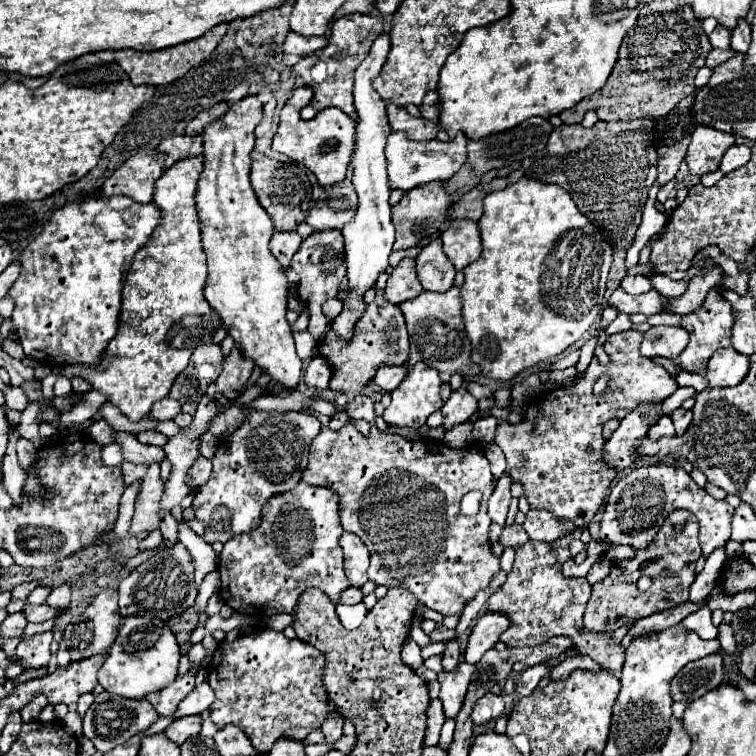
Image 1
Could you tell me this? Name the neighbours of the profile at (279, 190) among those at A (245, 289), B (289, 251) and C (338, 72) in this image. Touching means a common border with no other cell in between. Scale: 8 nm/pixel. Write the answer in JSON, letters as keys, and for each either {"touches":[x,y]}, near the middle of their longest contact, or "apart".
{"A":{"touches":[258,200]},"B":{"touches":[285,231]},"C":"apart"}

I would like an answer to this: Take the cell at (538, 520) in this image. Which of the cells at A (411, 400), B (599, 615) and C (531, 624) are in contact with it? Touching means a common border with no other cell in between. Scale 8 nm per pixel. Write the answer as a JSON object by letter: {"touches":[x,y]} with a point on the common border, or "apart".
{"A":"apart","B":"apart","C":{"touches":[539,541]}}

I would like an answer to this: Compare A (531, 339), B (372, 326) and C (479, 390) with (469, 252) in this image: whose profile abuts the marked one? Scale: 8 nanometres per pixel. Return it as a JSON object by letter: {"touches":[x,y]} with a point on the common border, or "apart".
{"A":{"touches":[481,246]},"B":"apart","C":"apart"}

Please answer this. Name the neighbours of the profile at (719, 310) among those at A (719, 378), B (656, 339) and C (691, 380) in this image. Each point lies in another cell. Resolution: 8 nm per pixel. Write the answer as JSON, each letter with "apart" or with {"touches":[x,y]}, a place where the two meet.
{"A":{"touches":[711,355]},"B":{"touches":[688,339]},"C":{"touches":[691,372]}}

